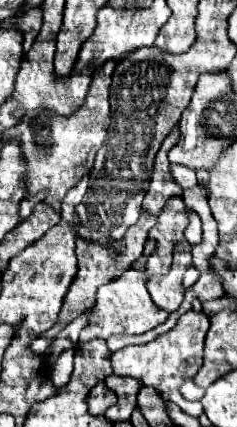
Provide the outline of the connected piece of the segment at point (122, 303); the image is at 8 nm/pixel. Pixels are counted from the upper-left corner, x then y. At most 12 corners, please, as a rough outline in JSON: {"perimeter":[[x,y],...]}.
{"perimeter":[[147,272],[97,292],[81,342],[143,334],[167,320]]}

